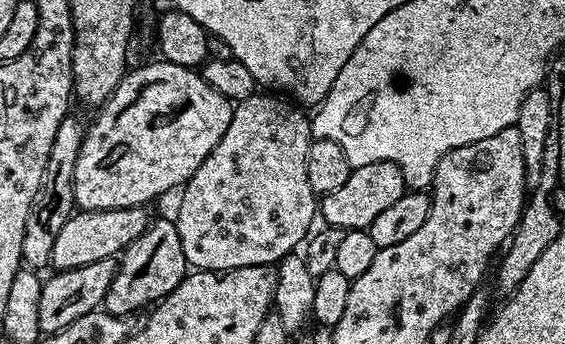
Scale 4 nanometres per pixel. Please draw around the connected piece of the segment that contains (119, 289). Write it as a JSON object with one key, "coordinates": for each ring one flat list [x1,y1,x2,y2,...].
{"coordinates":[[170,218,151,221,135,241,124,248,115,268,115,276,105,293,102,310,111,315,131,317,134,311,150,308,164,299,189,273,185,249,181,249,181,233]]}

